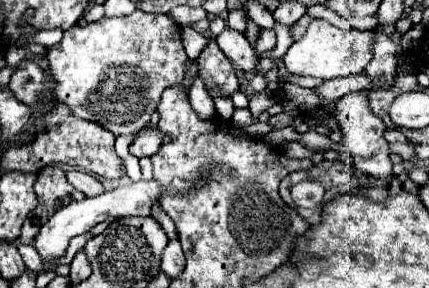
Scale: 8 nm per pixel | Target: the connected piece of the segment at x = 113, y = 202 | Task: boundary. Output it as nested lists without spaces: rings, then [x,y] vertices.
[[[208,160],[208,168],[202,170],[196,178],[192,180],[186,180],[186,178],[174,178],[172,180],[172,186],[170,188],[164,188],[164,184],[160,184],[156,178],[152,180],[138,180],[138,182],[132,182],[132,184],[126,184],[126,186],[120,186],[116,190],[110,190],[110,192],[102,192],[100,196],[92,196],[92,198],[84,198],[82,202],[70,202],[68,206],[60,208],[38,232],[36,240],[34,240],[34,246],[36,250],[40,252],[40,258],[56,258],[56,256],[62,256],[68,248],[68,242],[72,236],[78,236],[78,234],[84,234],[88,232],[92,226],[96,226],[98,222],[104,222],[104,220],[110,220],[110,218],[122,218],[122,216],[150,216],[150,210],[152,210],[152,204],[154,200],[162,198],[162,194],[166,192],[178,192],[178,194],[190,194],[192,190],[200,188],[202,182],[206,180],[204,172],[210,172],[210,170],[218,170],[220,164],[216,160]]]

